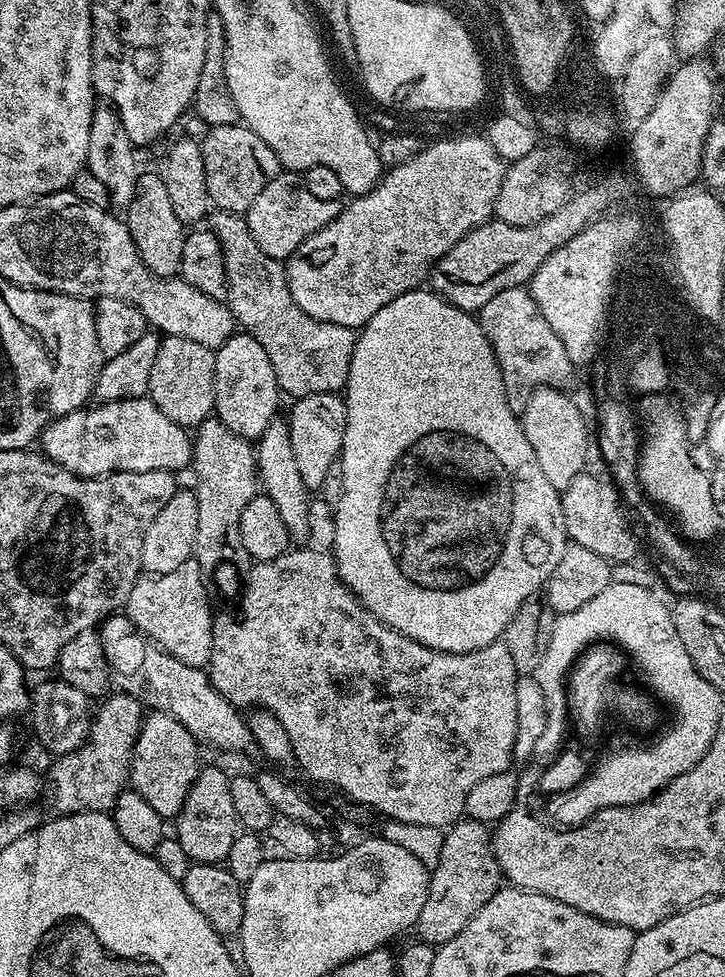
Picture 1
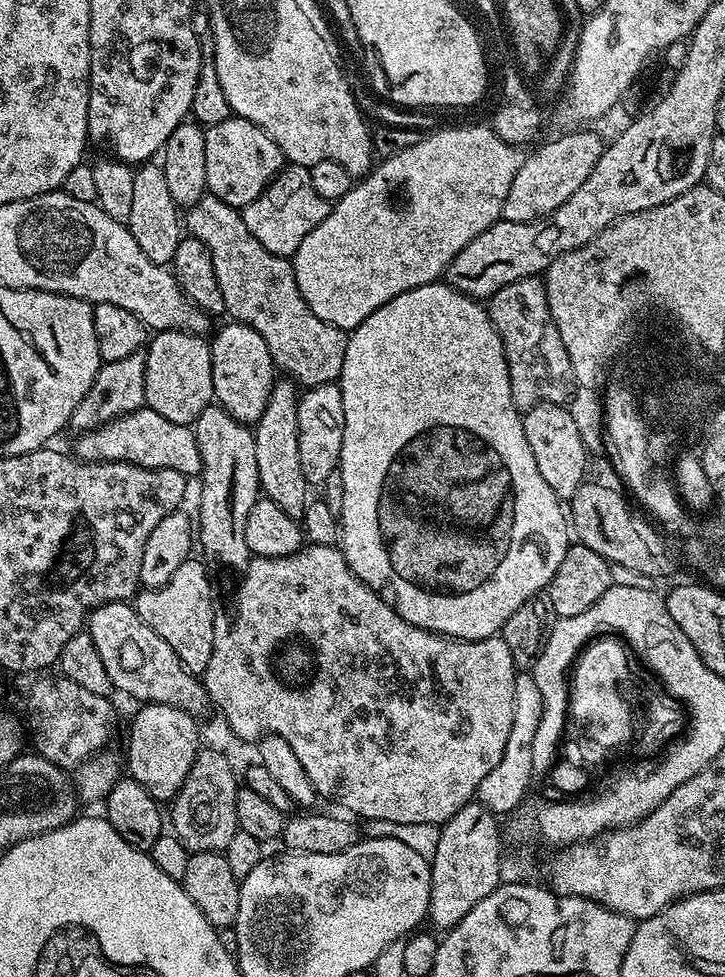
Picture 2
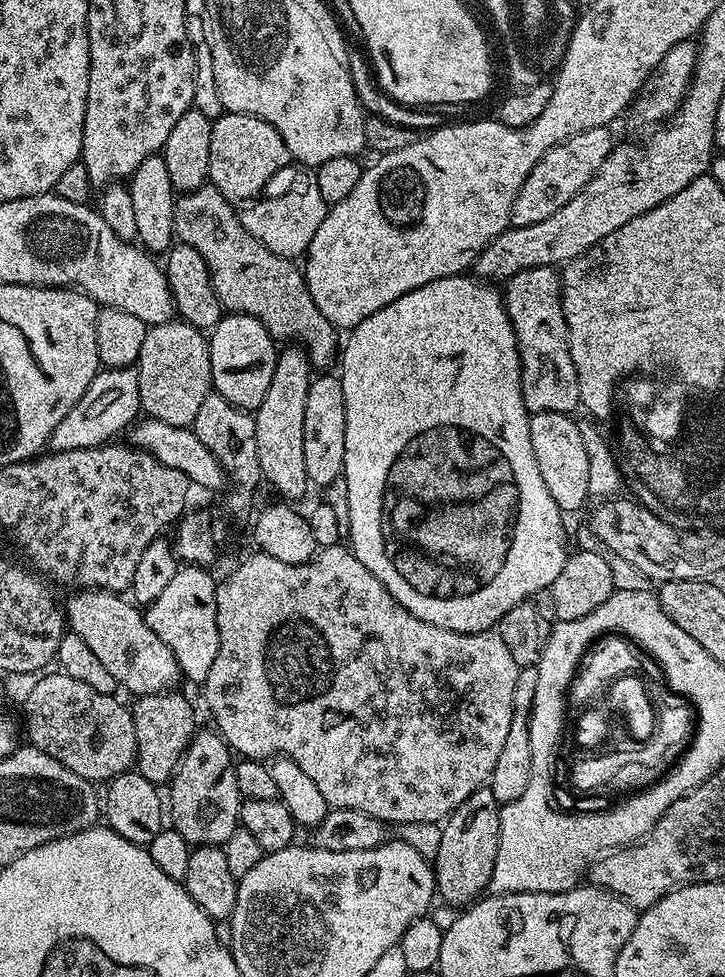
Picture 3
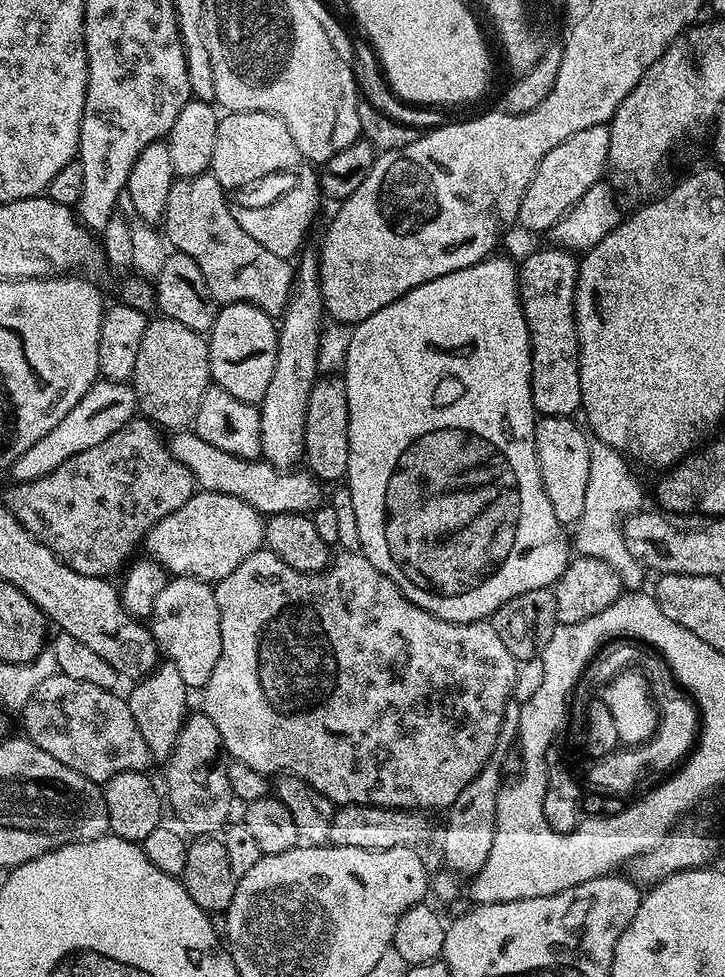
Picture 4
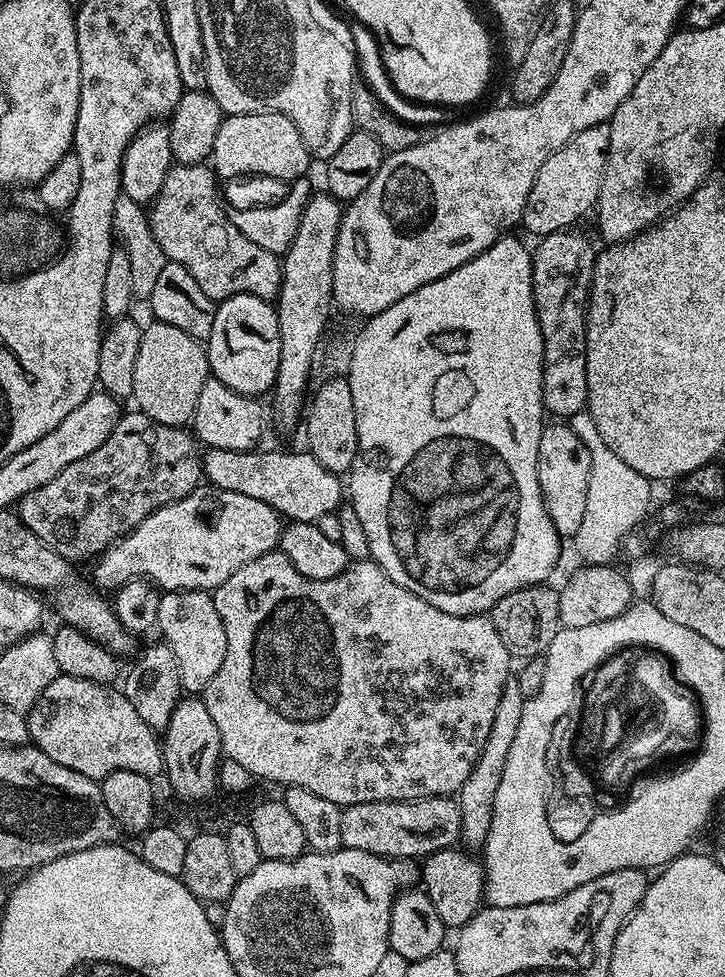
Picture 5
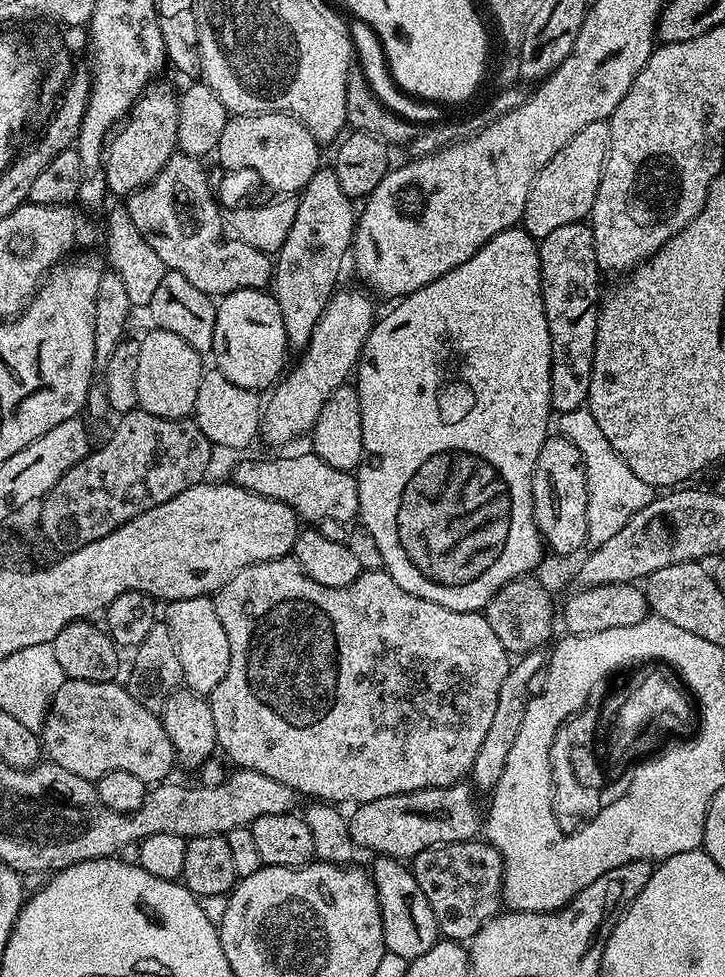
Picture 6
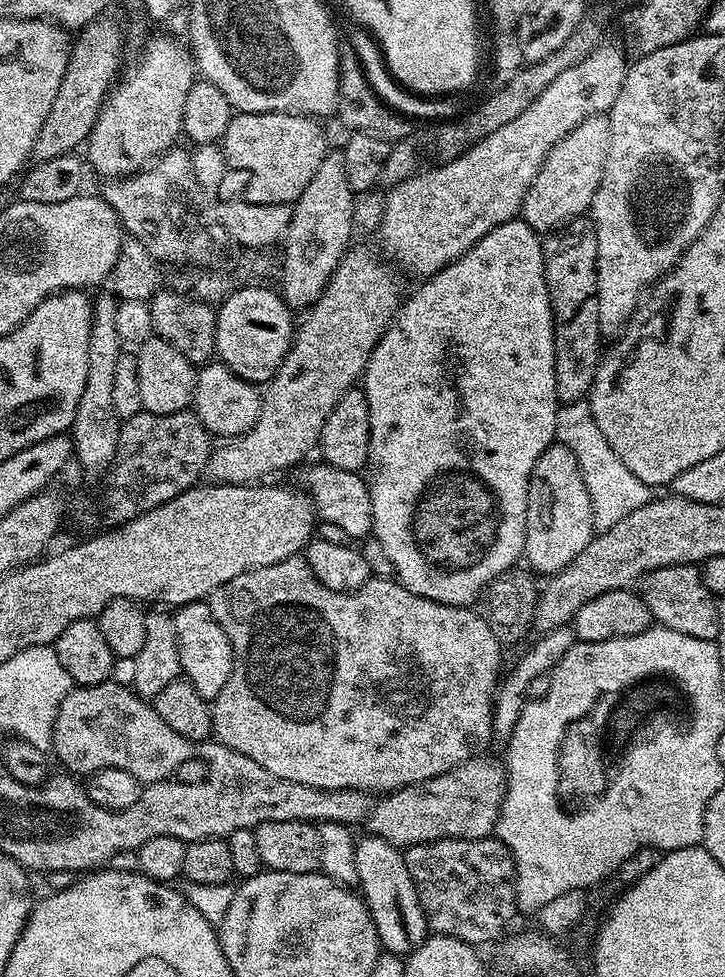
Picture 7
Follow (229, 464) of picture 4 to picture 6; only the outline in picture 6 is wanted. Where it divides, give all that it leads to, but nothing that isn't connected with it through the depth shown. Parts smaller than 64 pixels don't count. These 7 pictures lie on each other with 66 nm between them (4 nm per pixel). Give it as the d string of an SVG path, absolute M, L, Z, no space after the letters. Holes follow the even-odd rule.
M311 450L300 452L297 456L260 460L257 464L240 464L236 468L234 482L254 494L262 494L290 506L304 522L319 522L330 518L334 522L351 525L360 514L355 475L334 470L334 466L326 466L326 462L322 462L322 458L318 458Z

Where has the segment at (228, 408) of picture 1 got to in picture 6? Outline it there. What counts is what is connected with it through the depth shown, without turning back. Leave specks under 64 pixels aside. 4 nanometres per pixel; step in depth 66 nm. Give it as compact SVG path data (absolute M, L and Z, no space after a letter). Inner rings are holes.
M247 288L231 292L217 303L214 342L210 356L211 359L216 359L215 371L230 378L230 382L234 382L234 386L242 386L255 393L259 393L260 388L271 389L285 371L284 355L289 355L289 352L286 326L282 322L282 310L278 310L278 302L271 291L262 288Z

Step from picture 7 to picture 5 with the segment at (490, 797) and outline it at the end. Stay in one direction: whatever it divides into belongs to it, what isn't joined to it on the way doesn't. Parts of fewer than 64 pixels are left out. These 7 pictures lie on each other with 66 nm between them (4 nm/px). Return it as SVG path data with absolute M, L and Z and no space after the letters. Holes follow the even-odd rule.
M452 796L358 802L347 805L342 811L343 847L366 850L366 854L389 858L423 858L431 852L453 847L459 840L460 805Z

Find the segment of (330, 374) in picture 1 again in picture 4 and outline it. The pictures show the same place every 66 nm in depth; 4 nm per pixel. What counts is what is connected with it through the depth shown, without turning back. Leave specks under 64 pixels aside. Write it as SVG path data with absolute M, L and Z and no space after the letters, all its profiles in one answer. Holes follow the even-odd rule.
M211 171L203 172L200 176L185 176L177 178L172 183L170 194L166 198L166 210L162 221L162 232L167 243L177 252L190 254L194 262L198 262L198 270L202 270L202 278L206 278L208 293L217 305L253 304L261 308L267 316L279 317L292 297L292 281L294 268L291 263L271 250L266 250L259 242L254 242L242 226L234 218L232 208L226 197L226 189L215 180Z

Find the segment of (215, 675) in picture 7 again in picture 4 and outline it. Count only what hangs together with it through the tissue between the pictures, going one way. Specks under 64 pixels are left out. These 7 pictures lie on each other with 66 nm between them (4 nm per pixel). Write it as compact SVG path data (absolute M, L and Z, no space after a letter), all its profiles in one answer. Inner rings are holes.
M177 576L169 579L168 585L162 590L162 594L158 594L158 602L154 602L154 610L150 617L150 631L152 639L156 642L156 647L161 653L164 652L167 659L174 665L178 666L178 675L182 678L182 682L186 682L186 686L190 690L203 689L206 682L210 682L210 674L214 674L214 666L218 666L218 654L222 654L222 626L218 618L218 602L216 601L216 589L207 580L195 580L189 576Z

